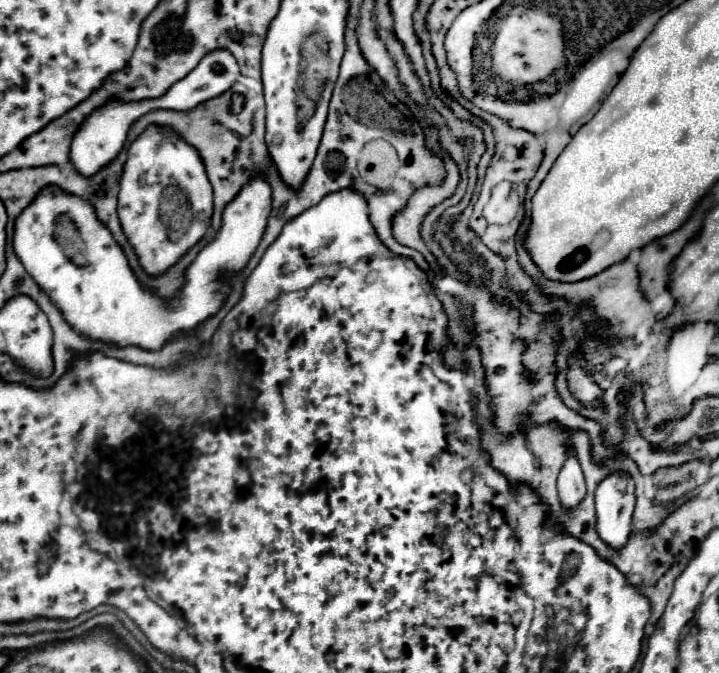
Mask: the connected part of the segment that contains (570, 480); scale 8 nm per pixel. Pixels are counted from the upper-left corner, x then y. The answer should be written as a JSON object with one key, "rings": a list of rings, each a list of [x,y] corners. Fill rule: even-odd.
{"rings":[[[570,451],[566,465],[562,467],[558,475],[558,497],[566,509],[576,509],[576,505],[584,501],[584,493],[586,493],[584,475],[582,475],[578,459]]]}

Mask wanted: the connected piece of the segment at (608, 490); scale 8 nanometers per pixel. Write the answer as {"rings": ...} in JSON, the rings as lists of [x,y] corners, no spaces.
{"rings":[[[626,473],[606,477],[596,489],[596,531],[600,539],[612,547],[622,549],[628,543],[634,511],[634,479]]]}

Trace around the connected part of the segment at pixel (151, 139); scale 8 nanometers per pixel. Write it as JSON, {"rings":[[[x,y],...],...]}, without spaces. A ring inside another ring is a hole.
{"rings":[[[150,125],[128,149],[128,161],[124,165],[122,181],[120,181],[120,195],[118,195],[118,217],[124,229],[124,235],[128,237],[128,243],[132,245],[134,253],[138,255],[138,261],[142,269],[158,277],[172,265],[176,265],[190,247],[194,247],[210,227],[212,219],[212,185],[206,177],[204,163],[198,155],[198,151],[184,143],[178,133],[174,133],[168,127],[156,127]]]}

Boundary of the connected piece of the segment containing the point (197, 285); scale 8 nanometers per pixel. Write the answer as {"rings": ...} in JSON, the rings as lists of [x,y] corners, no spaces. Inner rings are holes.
{"rings":[[[262,177],[244,185],[224,209],[220,233],[188,267],[186,285],[172,305],[138,285],[120,245],[98,221],[94,207],[80,197],[62,193],[58,187],[42,189],[34,203],[16,219],[14,251],[30,277],[56,301],[64,317],[68,317],[72,329],[84,333],[84,337],[108,341],[116,347],[136,345],[144,351],[158,351],[168,339],[180,333],[192,335],[206,319],[222,309],[230,293],[230,283],[222,277],[246,267],[264,235],[270,209],[272,191]],[[74,257],[88,259],[88,265],[78,267],[72,261]]]}

